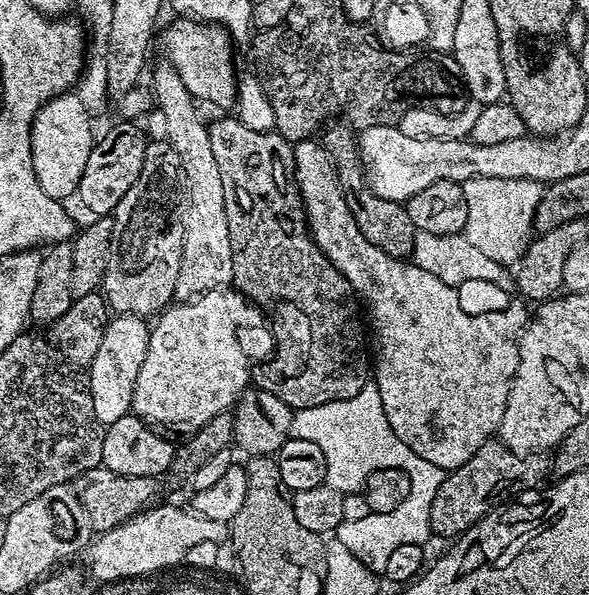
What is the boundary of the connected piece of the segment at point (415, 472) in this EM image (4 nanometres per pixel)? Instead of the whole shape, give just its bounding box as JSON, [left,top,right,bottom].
[291,382,444,573]

